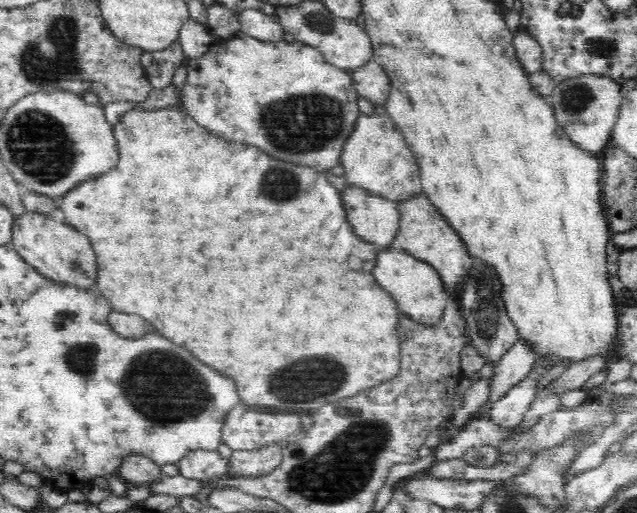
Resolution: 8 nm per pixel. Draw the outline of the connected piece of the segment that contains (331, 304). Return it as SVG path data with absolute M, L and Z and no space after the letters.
M179 106L155 111L129 110L119 120L112 127L120 157L118 167L96 181L84 181L76 185L58 200L64 223L90 239L98 259L98 289L110 301L114 311L132 313L152 323L152 327L172 343L188 349L204 365L232 379L240 404L260 410L312 414L328 402L357 396L363 390L389 381L399 372L400 338L396 335L396 327L399 325L400 311L392 297L388 297L388 293L384 293L372 279L378 249L360 241L352 233L340 193L326 179L326 171L318 173L308 166L270 157L256 147L224 141L224 138L212 135L194 123L191 116Z

